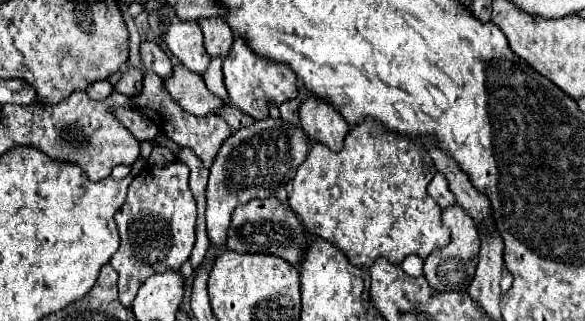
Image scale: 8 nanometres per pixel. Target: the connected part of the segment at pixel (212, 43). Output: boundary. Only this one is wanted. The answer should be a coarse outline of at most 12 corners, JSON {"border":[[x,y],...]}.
{"border":[[223,18],[199,26],[209,56],[227,56],[233,32]]}

